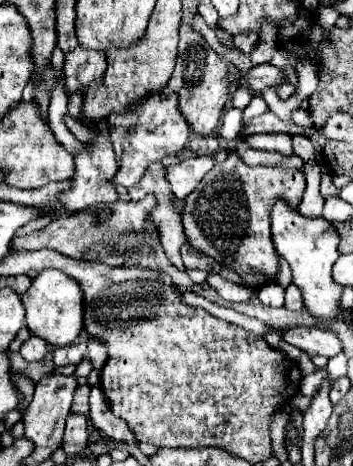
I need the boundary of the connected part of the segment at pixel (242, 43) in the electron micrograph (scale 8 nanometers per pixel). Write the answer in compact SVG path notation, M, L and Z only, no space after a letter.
M238 34L238 36L232 36L234 38L234 46L236 48L240 48L242 52L246 52L246 54L250 54L252 52L252 48L258 44L258 38L256 38L256 34Z

